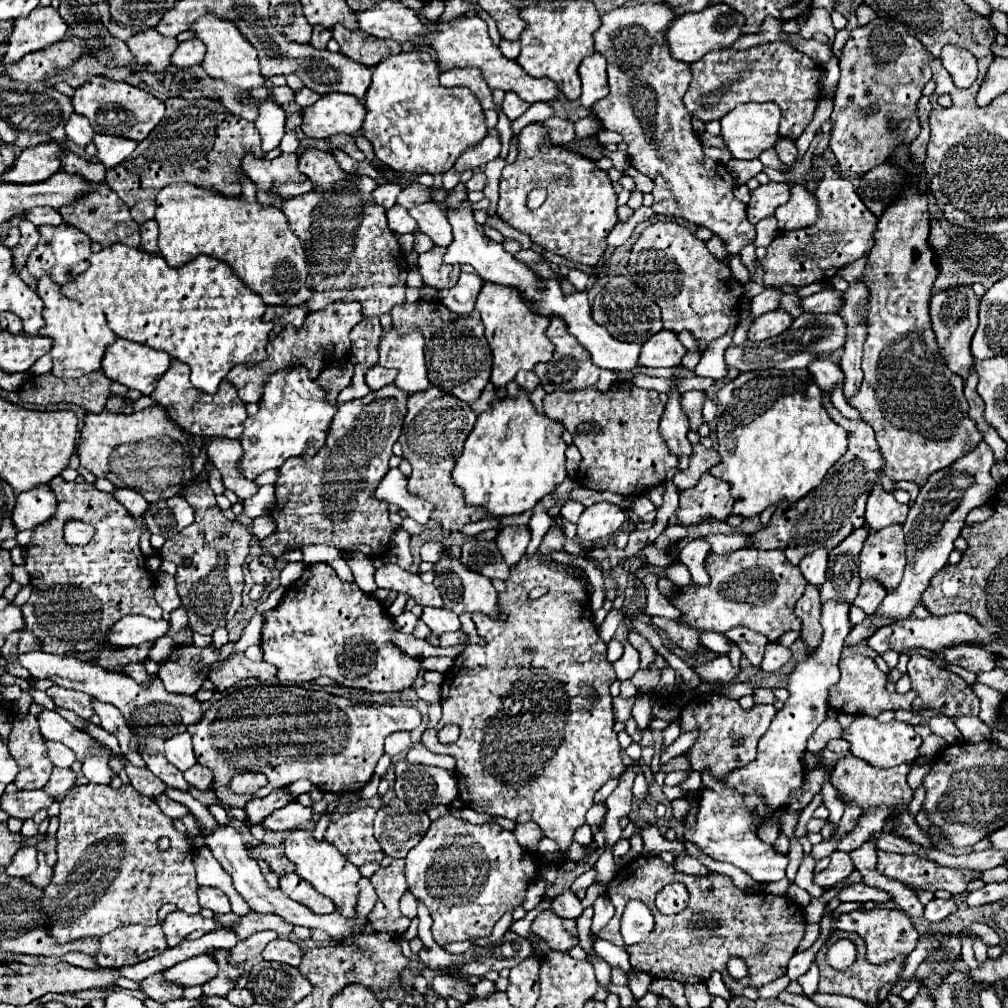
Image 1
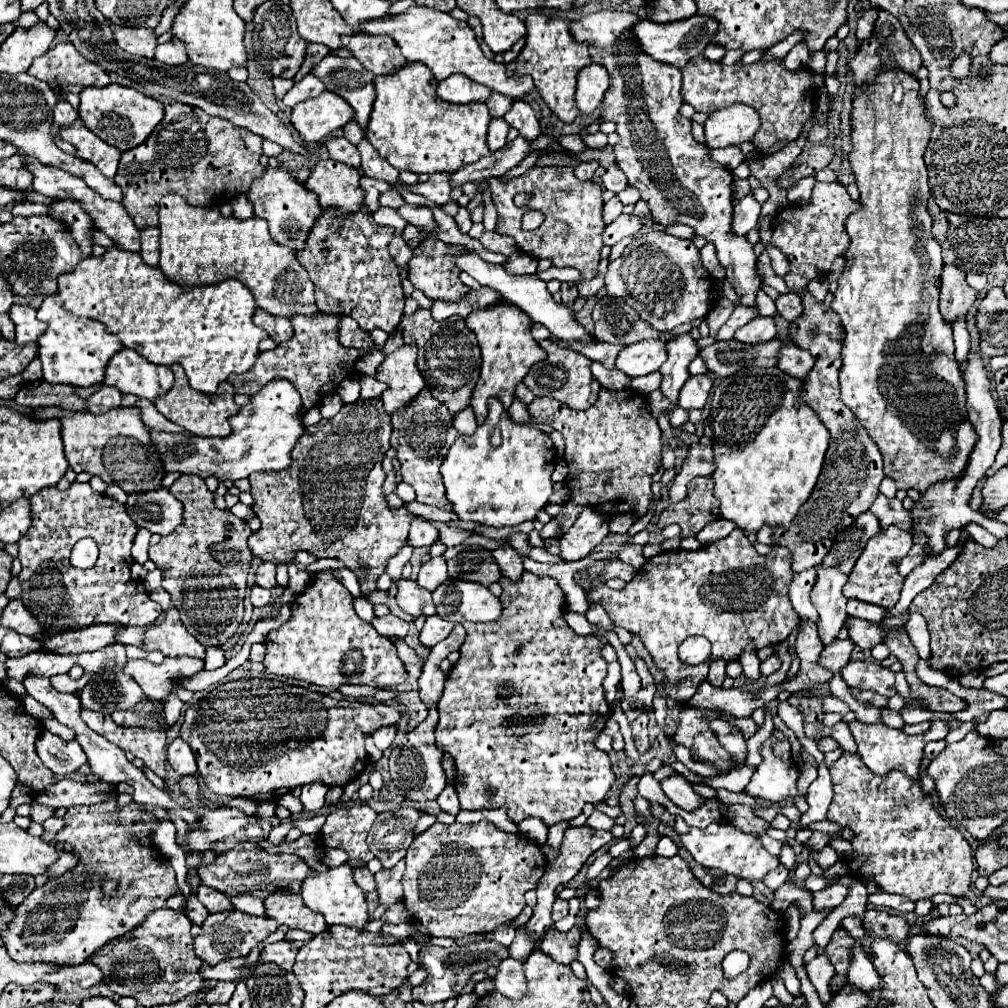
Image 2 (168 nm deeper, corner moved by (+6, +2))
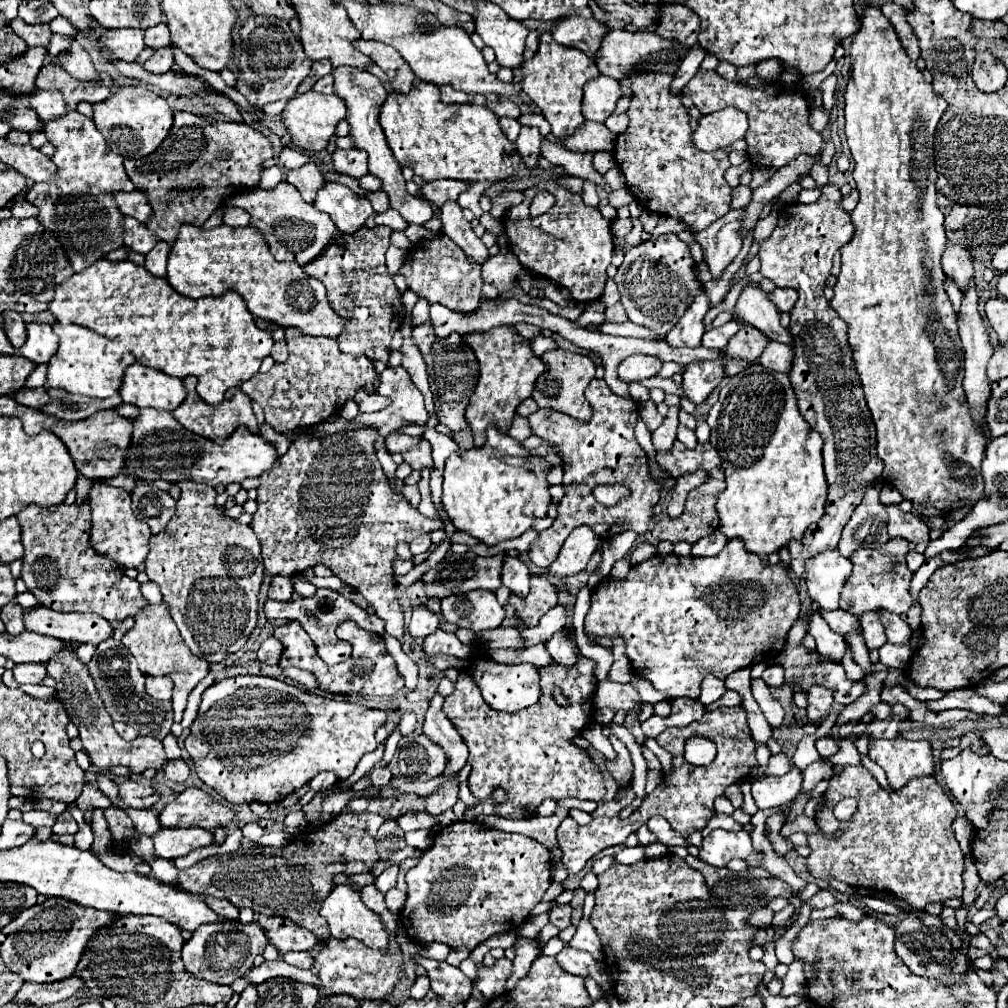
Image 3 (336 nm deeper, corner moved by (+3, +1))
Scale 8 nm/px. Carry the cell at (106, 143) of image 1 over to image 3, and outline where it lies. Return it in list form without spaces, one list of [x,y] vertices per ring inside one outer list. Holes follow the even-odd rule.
[[[71,110],[67,116],[47,122],[45,134],[57,148],[53,154],[57,176],[35,184],[25,198],[33,200],[39,208],[39,222],[59,238],[73,270],[81,272],[107,252],[123,246],[123,214],[109,200],[109,194],[117,190],[135,190],[135,186],[125,174],[125,158],[107,148],[91,118]]]

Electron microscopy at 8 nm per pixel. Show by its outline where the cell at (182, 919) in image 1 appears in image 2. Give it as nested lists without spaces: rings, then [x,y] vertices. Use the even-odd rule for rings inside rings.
[[[168,907],[152,911],[136,929],[106,943],[94,953],[92,963],[102,971],[102,983],[120,997],[134,997],[142,1007],[166,1005],[182,1001],[188,995],[206,993],[212,987],[200,975],[202,961],[192,957],[192,921]],[[134,969],[134,971],[132,971]]]

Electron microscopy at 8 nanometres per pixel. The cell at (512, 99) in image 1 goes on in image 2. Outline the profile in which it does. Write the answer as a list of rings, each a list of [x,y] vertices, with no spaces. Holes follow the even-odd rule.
[[[514,101],[512,109],[504,115],[506,123],[514,127],[526,141],[534,141],[540,135],[540,121],[536,119],[536,113],[532,107],[524,101]]]

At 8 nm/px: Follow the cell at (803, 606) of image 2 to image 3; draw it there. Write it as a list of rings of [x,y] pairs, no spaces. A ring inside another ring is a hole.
[[[813,610],[809,614],[809,634],[817,642],[817,652],[831,656],[835,662],[841,662],[843,652],[845,652],[845,640],[843,636],[835,634],[827,622],[823,622],[823,616],[819,610]]]

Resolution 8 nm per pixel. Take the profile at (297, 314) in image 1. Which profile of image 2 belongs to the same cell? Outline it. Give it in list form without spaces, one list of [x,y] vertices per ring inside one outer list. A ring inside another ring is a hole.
[[[256,309],[254,313],[254,323],[258,327],[262,327],[270,339],[276,341],[276,345],[282,345],[286,343],[290,337],[292,337],[292,325],[290,325],[290,319],[282,319],[282,317],[272,317],[270,313],[264,313],[260,309]]]

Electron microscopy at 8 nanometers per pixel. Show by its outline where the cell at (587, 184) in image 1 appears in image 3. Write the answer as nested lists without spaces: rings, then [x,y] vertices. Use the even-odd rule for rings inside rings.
[[[551,178],[533,188],[527,188],[523,190],[523,194],[525,194],[523,202],[517,206],[511,206],[503,218],[511,252],[519,258],[519,262],[529,272],[537,276],[545,276],[553,280],[555,284],[567,288],[573,300],[577,302],[597,300],[607,280],[605,268],[611,264],[611,256],[615,252],[611,234],[609,234],[609,220],[601,216],[599,208],[587,206],[581,194],[575,194],[567,190],[563,184],[559,184],[557,178]],[[539,190],[549,190],[557,202],[549,212],[537,218],[531,218],[529,206],[533,196]]]

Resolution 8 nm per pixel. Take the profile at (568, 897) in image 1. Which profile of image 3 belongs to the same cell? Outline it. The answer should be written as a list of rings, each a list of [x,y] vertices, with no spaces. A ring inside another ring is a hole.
[[[565,904],[565,906],[553,906],[551,912],[549,912],[549,922],[553,926],[557,926],[559,930],[567,928],[569,926],[569,920],[571,920],[571,906]]]

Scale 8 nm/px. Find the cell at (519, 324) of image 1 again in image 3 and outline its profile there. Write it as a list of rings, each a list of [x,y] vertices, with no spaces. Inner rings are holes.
[[[495,326],[495,330],[491,332],[487,330],[465,334],[463,340],[475,350],[475,356],[479,360],[479,382],[475,392],[471,394],[465,418],[471,424],[475,446],[483,446],[485,430],[489,424],[497,424],[501,432],[509,430],[517,406],[531,396],[535,380],[547,366],[543,366],[543,360],[533,354],[531,342],[515,334],[513,326]]]

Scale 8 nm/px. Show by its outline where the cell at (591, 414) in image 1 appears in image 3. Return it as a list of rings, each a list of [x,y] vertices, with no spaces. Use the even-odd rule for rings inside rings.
[[[591,380],[589,388],[587,388],[587,400],[593,408],[593,416],[589,422],[579,422],[571,416],[565,416],[563,412],[557,412],[557,410],[551,410],[551,408],[539,408],[535,410],[531,416],[529,416],[529,424],[533,428],[533,434],[541,436],[543,440],[555,444],[561,454],[563,454],[563,490],[565,490],[565,496],[563,500],[557,504],[557,518],[553,522],[551,528],[547,528],[545,532],[539,534],[537,542],[531,546],[529,554],[531,554],[531,562],[541,566],[541,568],[547,568],[551,562],[555,562],[565,538],[569,536],[569,532],[581,524],[593,528],[603,540],[609,540],[613,538],[615,534],[623,532],[623,530],[633,530],[637,532],[639,536],[643,536],[649,528],[649,520],[653,516],[653,506],[659,502],[659,484],[653,480],[651,476],[651,468],[649,468],[649,458],[645,454],[645,450],[637,444],[635,436],[633,436],[633,430],[635,430],[635,424],[639,420],[639,410],[637,410],[637,404],[635,400],[631,398],[623,398],[623,396],[617,396],[613,394],[607,386],[605,386],[605,380]],[[597,484],[623,484],[625,488],[629,488],[629,494],[625,498],[621,498],[615,506],[603,506],[599,504],[595,498],[593,498],[593,488]]]

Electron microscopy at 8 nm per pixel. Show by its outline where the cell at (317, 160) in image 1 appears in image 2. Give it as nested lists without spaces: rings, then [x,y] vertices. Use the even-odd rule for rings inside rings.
[[[332,159],[318,161],[312,169],[306,189],[320,197],[322,209],[340,209],[346,213],[356,213],[364,205],[364,189],[360,187],[360,173],[344,163]]]

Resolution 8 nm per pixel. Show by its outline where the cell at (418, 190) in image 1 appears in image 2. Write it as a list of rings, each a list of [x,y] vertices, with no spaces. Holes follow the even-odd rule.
[[[390,189],[390,191],[386,191],[386,193],[380,195],[380,205],[382,207],[394,207],[394,209],[398,209],[402,203],[404,203],[404,199],[398,195],[396,189]]]

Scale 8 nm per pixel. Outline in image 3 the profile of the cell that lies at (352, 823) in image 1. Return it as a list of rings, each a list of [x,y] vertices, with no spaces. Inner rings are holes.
[[[341,812],[333,822],[321,828],[306,828],[303,835],[293,838],[289,850],[295,854],[276,857],[277,850],[273,850],[273,856],[265,857],[261,855],[263,848],[255,846],[231,854],[209,856],[187,870],[181,870],[179,886],[191,894],[211,894],[215,898],[231,900],[237,908],[251,908],[257,914],[291,918],[295,924],[315,932],[319,936],[319,944],[323,944],[329,938],[329,928],[327,922],[319,916],[319,902],[331,892],[333,876],[337,872],[371,872],[373,864],[379,860],[375,834],[383,822],[385,818],[379,814]],[[341,856],[347,858],[345,866],[339,862]]]

